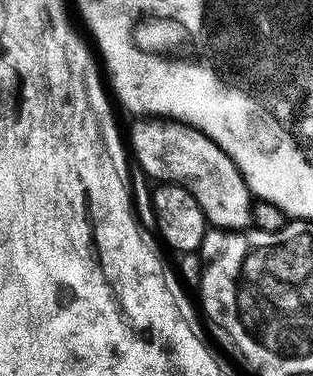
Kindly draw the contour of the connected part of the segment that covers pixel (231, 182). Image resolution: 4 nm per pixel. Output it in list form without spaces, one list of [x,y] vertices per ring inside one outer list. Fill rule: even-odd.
[[[139,117],[135,124],[131,127],[131,143],[129,139],[129,151],[137,162],[143,166],[143,171],[149,178],[155,179],[154,181],[162,181],[165,183],[180,183],[185,189],[189,189],[189,193],[193,193],[193,197],[197,201],[197,205],[202,209],[203,216],[207,219],[208,224],[215,229],[247,229],[252,226],[253,223],[253,196],[251,190],[247,187],[247,183],[243,180],[243,174],[237,169],[237,165],[232,161],[229,156],[226,155],[218,147],[204,131],[198,131],[197,128],[191,127],[188,123],[181,123],[177,119],[169,119],[166,117]]]

